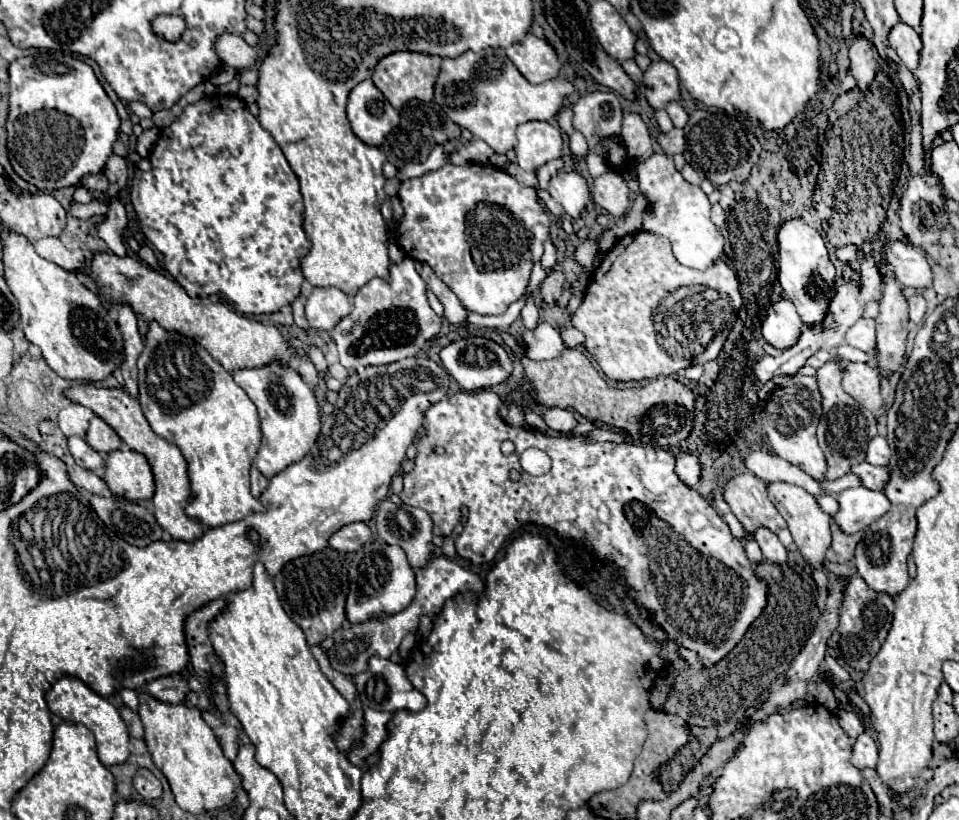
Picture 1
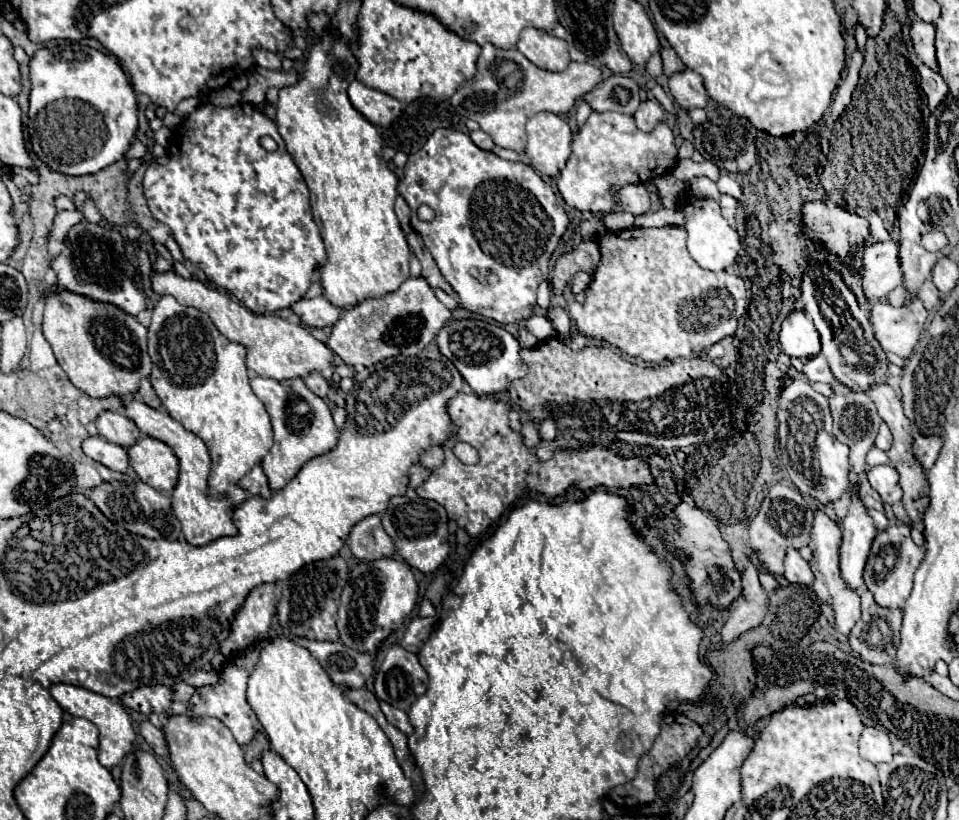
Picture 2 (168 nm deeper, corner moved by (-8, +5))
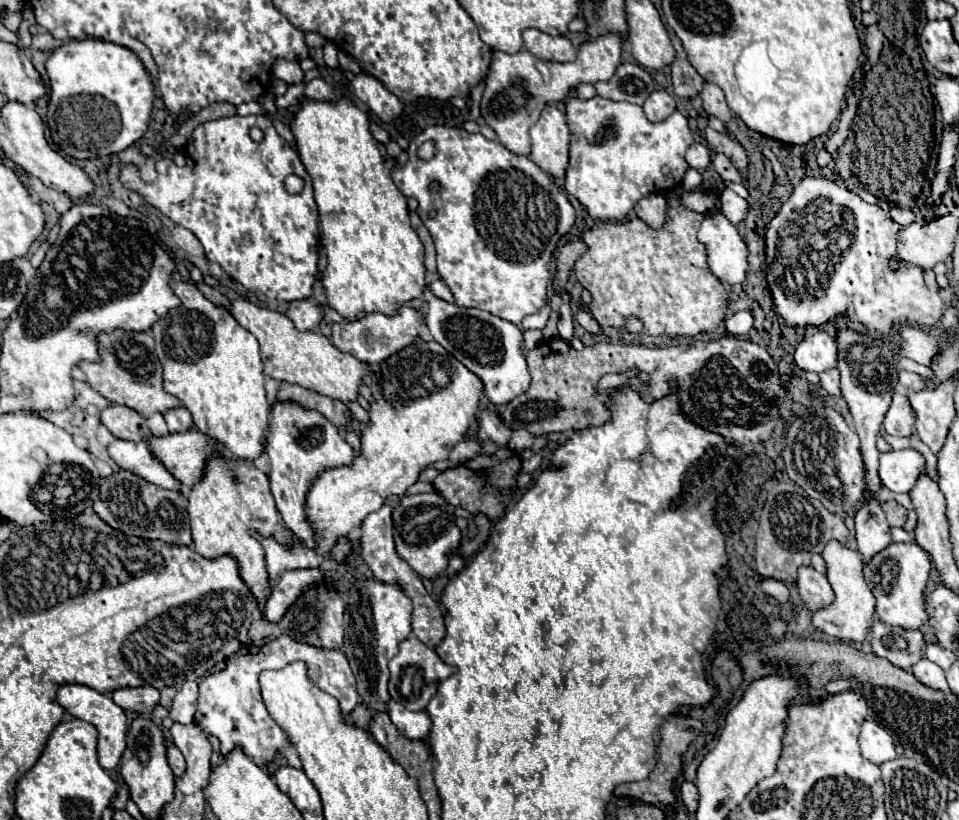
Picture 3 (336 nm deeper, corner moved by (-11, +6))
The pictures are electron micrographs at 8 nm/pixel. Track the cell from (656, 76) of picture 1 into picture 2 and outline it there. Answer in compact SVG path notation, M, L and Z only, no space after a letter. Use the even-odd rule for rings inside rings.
M692 69L672 73L668 77L668 87L670 87L670 95L682 109L706 107L708 103L708 93L702 85L702 77Z

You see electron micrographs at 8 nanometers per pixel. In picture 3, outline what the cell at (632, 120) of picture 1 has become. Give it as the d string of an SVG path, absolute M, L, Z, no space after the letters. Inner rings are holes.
M655 90L647 102L643 104L645 116L651 122L661 122L665 120L669 114L675 112L675 100L667 94L667 90Z

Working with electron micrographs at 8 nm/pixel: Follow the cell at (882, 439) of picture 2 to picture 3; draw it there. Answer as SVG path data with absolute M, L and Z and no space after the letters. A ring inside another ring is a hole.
M895 392L893 402L885 414L883 430L891 436L911 436L915 426L915 412L905 394Z

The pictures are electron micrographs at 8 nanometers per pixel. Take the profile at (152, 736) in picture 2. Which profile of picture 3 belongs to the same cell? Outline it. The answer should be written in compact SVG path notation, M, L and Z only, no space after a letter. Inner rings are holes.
M167 742L167 758L169 758L169 766L173 770L173 774L179 778L185 774L187 770L187 764L185 764L185 758L183 754L173 746L173 742Z

